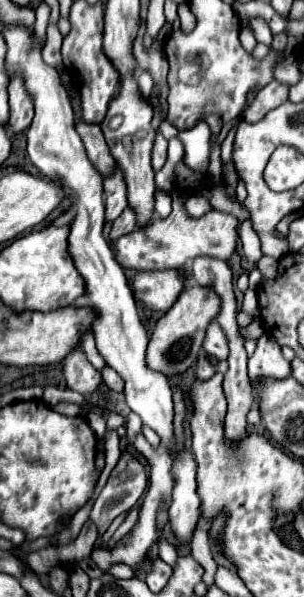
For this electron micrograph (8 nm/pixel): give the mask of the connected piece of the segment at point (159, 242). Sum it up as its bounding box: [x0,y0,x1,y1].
[111,190,237,270]

